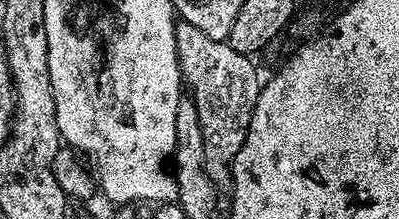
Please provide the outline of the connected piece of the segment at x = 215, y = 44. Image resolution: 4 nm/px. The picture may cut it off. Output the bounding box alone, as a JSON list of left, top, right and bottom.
[176,22,261,192]

